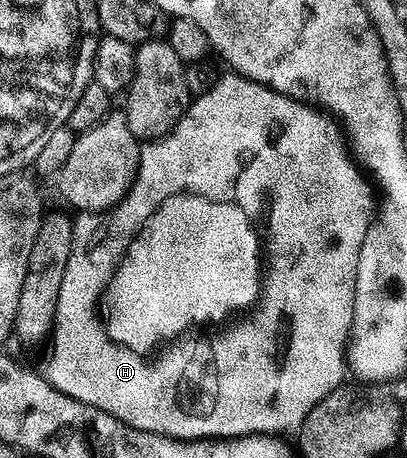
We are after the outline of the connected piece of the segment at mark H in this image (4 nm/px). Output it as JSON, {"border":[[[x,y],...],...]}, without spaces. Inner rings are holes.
{"border":[[[236,74],[218,75],[215,86],[207,94],[196,97],[185,109],[179,122],[171,131],[159,140],[151,140],[141,144],[141,165],[137,167],[137,177],[129,192],[117,205],[108,212],[83,212],[73,220],[73,245],[71,256],[67,258],[67,270],[63,270],[63,286],[59,286],[57,295],[57,313],[53,319],[51,345],[53,353],[49,356],[49,372],[47,379],[63,394],[67,394],[79,402],[87,402],[87,406],[95,406],[115,418],[119,422],[127,422],[127,426],[135,426],[135,430],[147,430],[151,434],[183,437],[185,439],[207,438],[210,436],[241,436],[243,433],[271,431],[275,434],[289,434],[300,429],[301,423],[311,414],[311,410],[320,400],[327,398],[331,390],[335,390],[347,376],[345,346],[349,333],[349,322],[353,317],[353,295],[355,294],[355,270],[359,262],[359,246],[371,223],[371,215],[375,210],[375,194],[369,190],[366,175],[351,159],[347,141],[334,117],[322,109],[300,99],[285,96],[266,84],[249,80],[246,76]]]}

